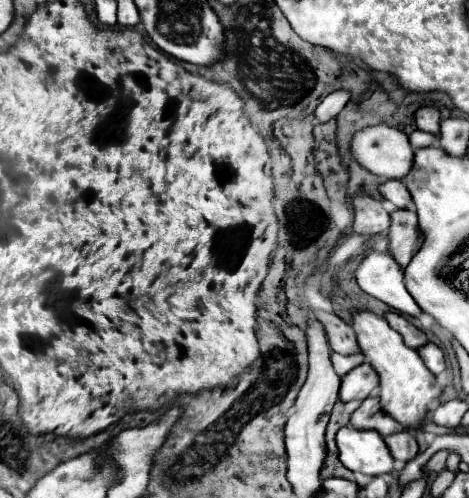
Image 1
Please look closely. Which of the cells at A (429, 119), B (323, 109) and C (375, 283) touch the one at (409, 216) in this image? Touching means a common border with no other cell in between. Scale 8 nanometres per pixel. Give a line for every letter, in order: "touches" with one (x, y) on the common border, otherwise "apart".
A: apart
B: apart
C: touches (395, 261)

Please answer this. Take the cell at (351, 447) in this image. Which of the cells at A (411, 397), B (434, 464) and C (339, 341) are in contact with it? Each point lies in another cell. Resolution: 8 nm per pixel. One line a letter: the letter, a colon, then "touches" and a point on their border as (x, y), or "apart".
A: apart
B: apart
C: apart

